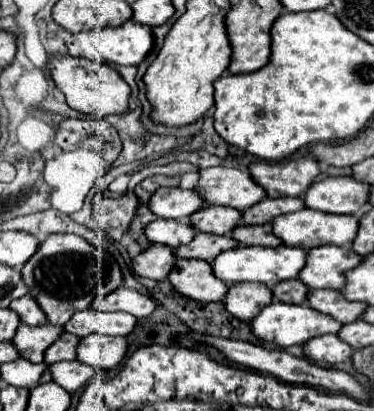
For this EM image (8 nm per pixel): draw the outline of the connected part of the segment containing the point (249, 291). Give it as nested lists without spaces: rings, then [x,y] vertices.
[[[242,282],[232,285],[224,297],[224,309],[236,315],[240,321],[250,323],[254,315],[266,305],[270,305],[272,295],[266,285],[257,282]]]

